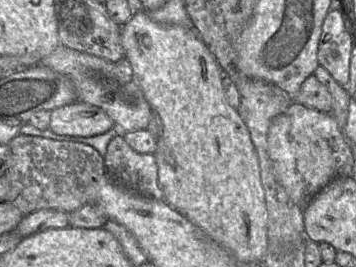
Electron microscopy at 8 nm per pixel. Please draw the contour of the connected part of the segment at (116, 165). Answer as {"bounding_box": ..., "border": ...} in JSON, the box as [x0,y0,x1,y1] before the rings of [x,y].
{"bounding_box":[103,134,164,200],"border":[[[118,134],[109,142],[103,159],[106,173],[113,182],[136,193],[164,200],[153,154],[136,152],[126,143],[123,134]]]}

